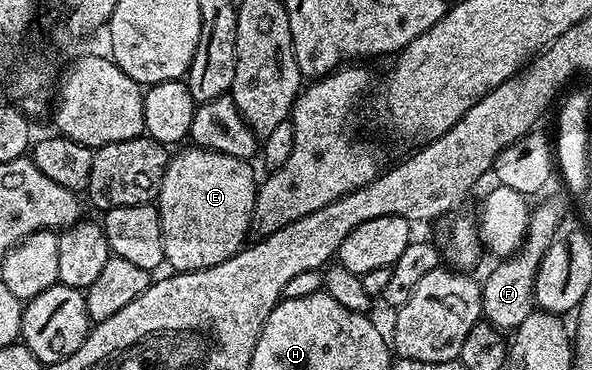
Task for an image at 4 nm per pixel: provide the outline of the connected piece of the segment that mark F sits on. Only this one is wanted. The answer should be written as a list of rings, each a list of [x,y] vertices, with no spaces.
[[[542,203],[530,212],[530,219],[526,222],[526,240],[513,255],[503,258],[486,275],[486,280],[481,280],[482,288],[482,319],[491,323],[498,331],[513,333],[521,325],[524,317],[535,310],[534,286],[536,273],[540,269],[540,261],[552,245],[552,241],[559,234],[558,211],[550,203]]]

